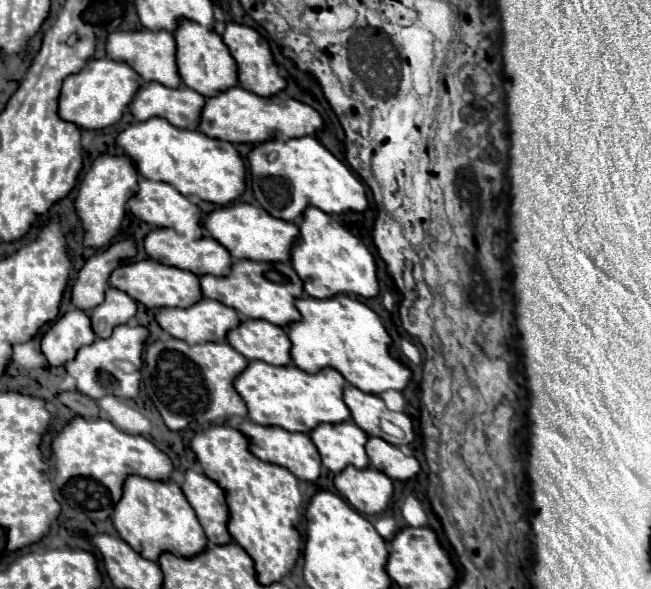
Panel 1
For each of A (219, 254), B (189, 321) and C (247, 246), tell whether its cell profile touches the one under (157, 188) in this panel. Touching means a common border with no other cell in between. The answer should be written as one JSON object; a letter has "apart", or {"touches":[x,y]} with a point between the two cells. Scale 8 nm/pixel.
{"A":{"touches":[179,232]},"B":"apart","C":{"touches":[200,225]}}

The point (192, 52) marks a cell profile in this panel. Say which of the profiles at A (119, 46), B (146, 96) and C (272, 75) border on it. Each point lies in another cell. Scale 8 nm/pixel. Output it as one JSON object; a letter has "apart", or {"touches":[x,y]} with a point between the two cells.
{"A":{"touches":[175,58]},"B":{"touches":[194,90]},"C":{"touches":[231,56]}}

